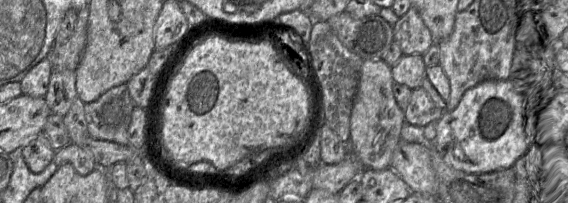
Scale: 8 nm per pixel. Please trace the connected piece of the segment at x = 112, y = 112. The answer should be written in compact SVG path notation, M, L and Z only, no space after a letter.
M127 84L109 89L96 101L84 105L88 135L128 145L128 127L135 107Z

